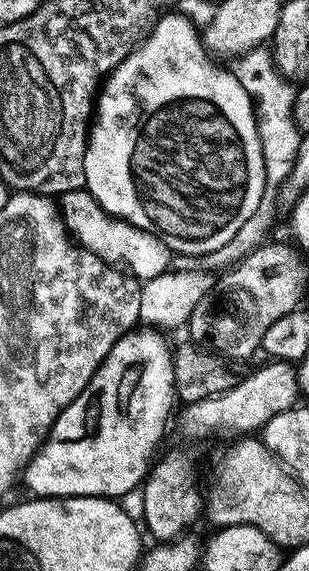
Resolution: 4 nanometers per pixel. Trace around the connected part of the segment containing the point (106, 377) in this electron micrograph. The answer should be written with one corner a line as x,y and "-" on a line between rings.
143,326
126,332
113,350
101,362
97,374
93,374
91,384
65,406
51,428
47,441
35,452
21,473
21,484
28,488
35,498
62,498
65,496
106,496
123,498
126,492
140,487
147,479
153,464
155,446
167,428
167,419
176,411
177,397
173,382
172,345
162,331

